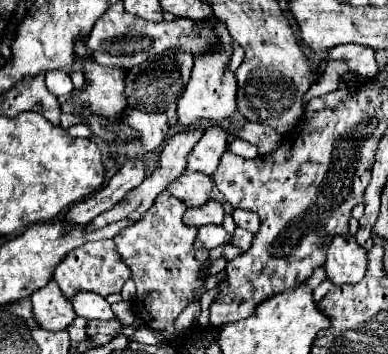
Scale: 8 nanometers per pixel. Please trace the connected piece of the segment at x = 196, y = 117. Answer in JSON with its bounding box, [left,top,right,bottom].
[177,17,237,127]

